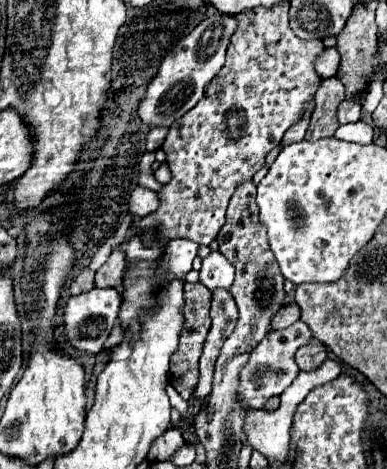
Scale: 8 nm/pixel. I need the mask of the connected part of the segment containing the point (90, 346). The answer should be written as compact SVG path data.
M93 288L85 294L79 296L71 296L65 302L65 312L63 312L63 334L65 340L85 352L85 354L99 354L103 348L103 342L107 340L111 328L117 322L117 314L119 314L119 306L121 306L121 296L115 288Z

